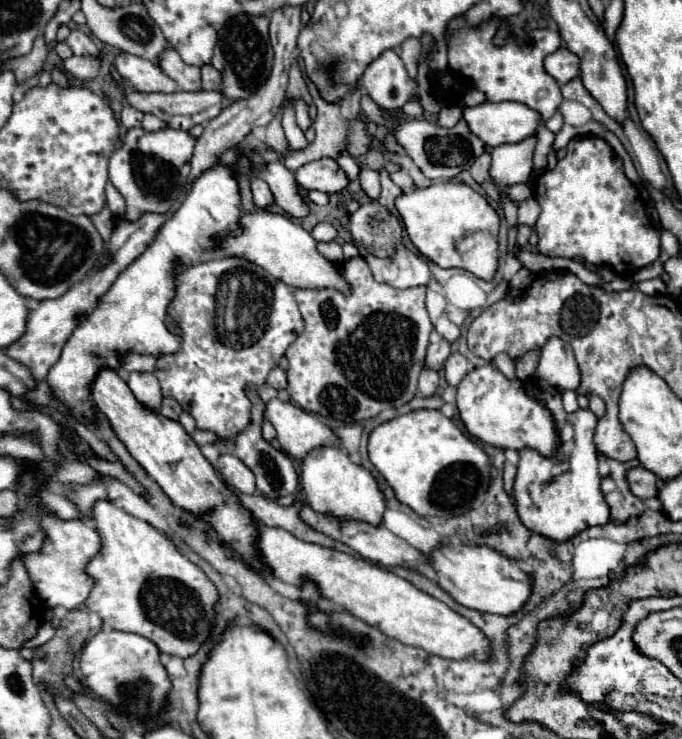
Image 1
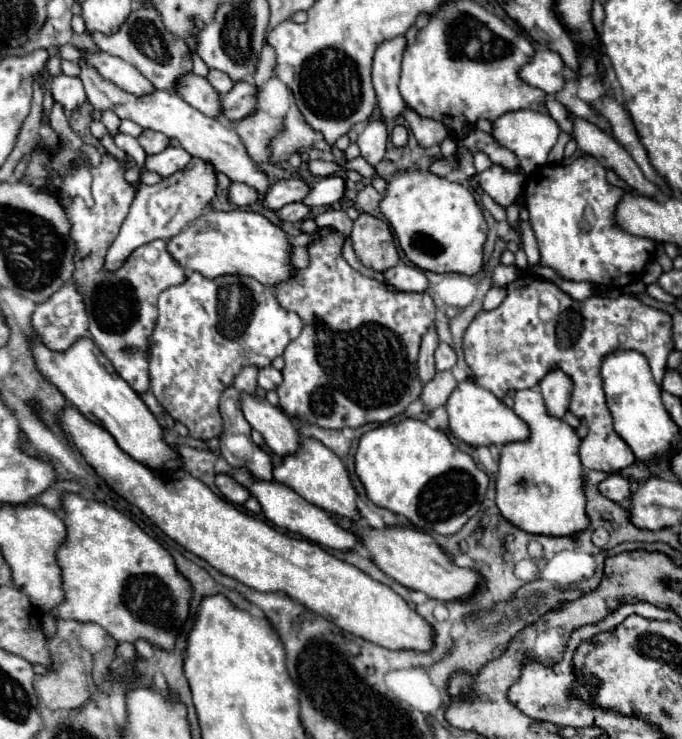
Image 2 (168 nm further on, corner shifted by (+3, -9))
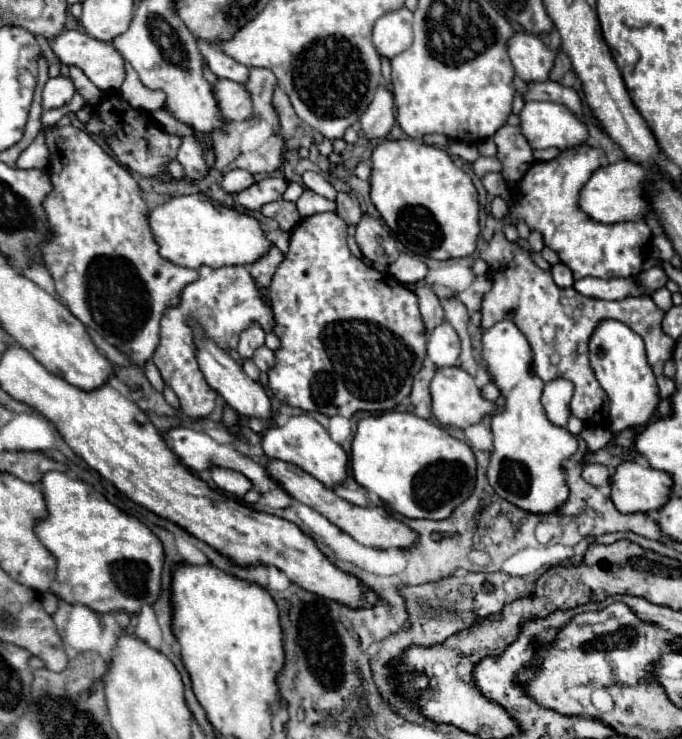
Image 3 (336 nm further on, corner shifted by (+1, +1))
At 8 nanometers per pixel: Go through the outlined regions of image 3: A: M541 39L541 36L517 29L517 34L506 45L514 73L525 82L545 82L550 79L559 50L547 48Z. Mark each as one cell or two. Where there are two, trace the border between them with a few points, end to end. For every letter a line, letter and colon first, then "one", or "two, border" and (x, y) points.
A: one

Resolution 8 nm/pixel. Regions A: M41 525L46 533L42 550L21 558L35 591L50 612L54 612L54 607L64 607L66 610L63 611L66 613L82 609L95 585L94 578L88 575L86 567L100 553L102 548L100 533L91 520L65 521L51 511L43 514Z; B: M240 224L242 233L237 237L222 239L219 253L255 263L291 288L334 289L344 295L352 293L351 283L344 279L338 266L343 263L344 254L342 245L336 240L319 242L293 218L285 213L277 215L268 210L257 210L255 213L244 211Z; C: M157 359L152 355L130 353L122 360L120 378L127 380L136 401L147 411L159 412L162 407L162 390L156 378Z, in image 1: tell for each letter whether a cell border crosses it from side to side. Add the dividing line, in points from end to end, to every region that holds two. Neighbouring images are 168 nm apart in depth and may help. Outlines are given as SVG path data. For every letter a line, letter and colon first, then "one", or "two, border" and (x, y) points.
A: one
B: two, border (318, 241), (316, 243), (317, 249), (324, 256), (338, 264)
C: two, border (154, 373), (134, 371), (127, 379)

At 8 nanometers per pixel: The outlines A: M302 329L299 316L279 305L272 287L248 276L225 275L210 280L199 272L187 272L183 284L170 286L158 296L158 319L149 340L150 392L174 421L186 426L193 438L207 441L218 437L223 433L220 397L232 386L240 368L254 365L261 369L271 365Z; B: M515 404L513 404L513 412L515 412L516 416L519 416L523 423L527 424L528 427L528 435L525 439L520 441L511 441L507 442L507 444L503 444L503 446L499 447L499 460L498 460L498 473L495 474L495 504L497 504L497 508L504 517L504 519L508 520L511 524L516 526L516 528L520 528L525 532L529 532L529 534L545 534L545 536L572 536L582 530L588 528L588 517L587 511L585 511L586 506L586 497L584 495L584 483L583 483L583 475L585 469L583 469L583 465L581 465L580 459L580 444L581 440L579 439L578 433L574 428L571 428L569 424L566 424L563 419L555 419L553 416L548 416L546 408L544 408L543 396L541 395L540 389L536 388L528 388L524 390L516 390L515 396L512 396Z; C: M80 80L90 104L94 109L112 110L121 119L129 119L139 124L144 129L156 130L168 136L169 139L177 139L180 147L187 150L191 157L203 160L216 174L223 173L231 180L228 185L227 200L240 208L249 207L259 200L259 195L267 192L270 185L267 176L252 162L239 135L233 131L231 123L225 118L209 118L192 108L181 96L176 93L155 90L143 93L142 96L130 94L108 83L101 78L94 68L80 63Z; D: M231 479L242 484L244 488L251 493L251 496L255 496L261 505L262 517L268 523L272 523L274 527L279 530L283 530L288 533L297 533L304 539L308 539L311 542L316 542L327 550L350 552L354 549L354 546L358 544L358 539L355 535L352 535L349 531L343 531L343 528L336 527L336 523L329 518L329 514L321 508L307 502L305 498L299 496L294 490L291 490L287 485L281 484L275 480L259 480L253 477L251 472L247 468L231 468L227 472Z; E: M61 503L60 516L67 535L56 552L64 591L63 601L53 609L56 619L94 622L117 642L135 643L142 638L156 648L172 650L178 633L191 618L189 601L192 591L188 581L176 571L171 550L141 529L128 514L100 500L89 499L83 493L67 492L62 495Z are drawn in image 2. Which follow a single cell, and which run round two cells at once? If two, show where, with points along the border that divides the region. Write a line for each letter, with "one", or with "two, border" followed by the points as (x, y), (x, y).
A: one
B: one
C: two, border (232, 182), (241, 181), (247, 183), (259, 194)
D: one
E: one

